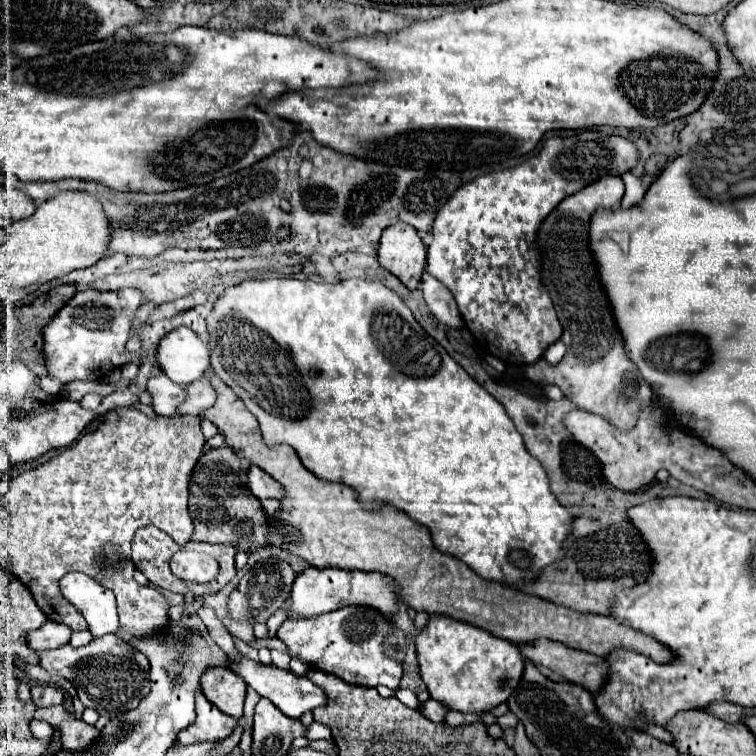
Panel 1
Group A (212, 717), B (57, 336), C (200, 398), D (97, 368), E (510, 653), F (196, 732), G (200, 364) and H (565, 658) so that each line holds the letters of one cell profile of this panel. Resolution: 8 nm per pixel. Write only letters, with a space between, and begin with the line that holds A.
A F
B D
C
E
G
H

